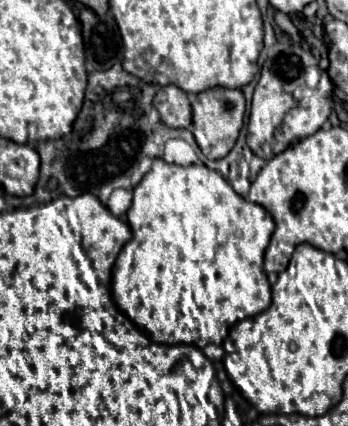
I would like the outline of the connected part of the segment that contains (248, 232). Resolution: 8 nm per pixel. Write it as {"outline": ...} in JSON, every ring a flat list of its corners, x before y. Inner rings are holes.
{"outline":[[154,158,150,172,134,188,134,200,126,216,134,234,114,264,112,298,154,342,192,344,198,348,210,343,221,345,230,326,270,306,271,285,262,268,262,258,274,232,274,220,262,206,236,194,216,170,208,170,204,164,176,166]]}

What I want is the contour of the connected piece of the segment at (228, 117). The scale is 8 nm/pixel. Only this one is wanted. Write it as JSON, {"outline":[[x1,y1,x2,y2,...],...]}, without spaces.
{"outline":[[208,88,200,94,196,94,196,100,192,102,192,134,202,150,202,154,208,160,224,158,232,146,236,144,236,138,240,134,240,128,244,124,244,94,238,88]]}

